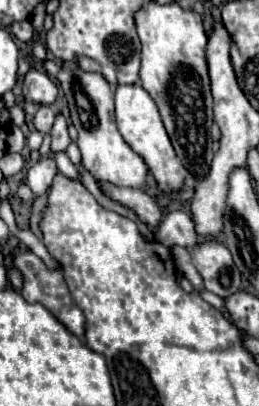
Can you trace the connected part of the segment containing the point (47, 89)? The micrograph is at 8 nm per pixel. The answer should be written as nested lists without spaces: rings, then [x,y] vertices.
[[[30,68],[24,82],[22,82],[22,94],[26,100],[32,100],[32,102],[52,104],[58,96],[58,88],[46,72]]]

